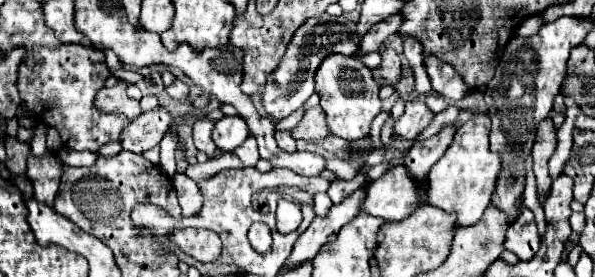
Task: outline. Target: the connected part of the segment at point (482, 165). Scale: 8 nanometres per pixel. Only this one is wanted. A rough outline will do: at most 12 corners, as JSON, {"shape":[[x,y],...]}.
{"shape":[[489,113],[429,171],[429,203],[475,225],[497,187]]}

